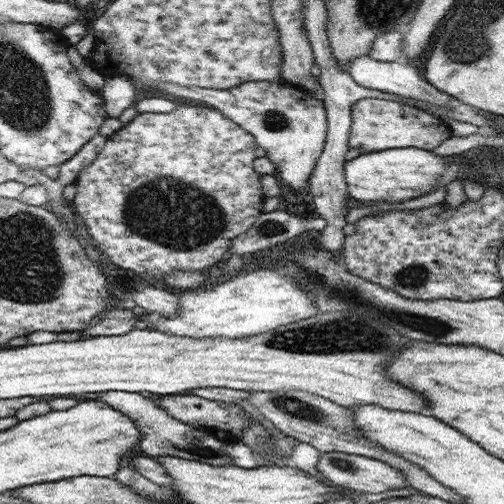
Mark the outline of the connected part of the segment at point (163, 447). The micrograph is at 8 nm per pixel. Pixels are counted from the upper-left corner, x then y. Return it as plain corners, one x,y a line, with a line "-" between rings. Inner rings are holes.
109,390
102,392
98,397
108,406
122,412
128,416
134,424
138,424
138,430
142,434
142,439
138,441
139,453
149,455
152,458
156,456
174,456
191,461
206,462
212,466
232,465
228,454
224,452
224,440
214,437
206,430
200,430
194,426
188,426
184,422
178,422
178,419
170,416
164,408
158,405
156,400
144,398
139,392
126,392
122,390

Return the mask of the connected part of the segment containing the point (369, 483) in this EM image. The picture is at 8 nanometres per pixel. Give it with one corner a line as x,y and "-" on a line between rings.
328,451
318,459
318,472
330,480
330,484
378,493
410,486
398,468
370,458
346,452

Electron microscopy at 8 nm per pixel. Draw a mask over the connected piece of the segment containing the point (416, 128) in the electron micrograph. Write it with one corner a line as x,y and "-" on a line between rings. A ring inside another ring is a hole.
364,98
353,104
348,146
360,148
364,154
406,147
432,151
451,136
451,129
446,121
420,107
394,100

